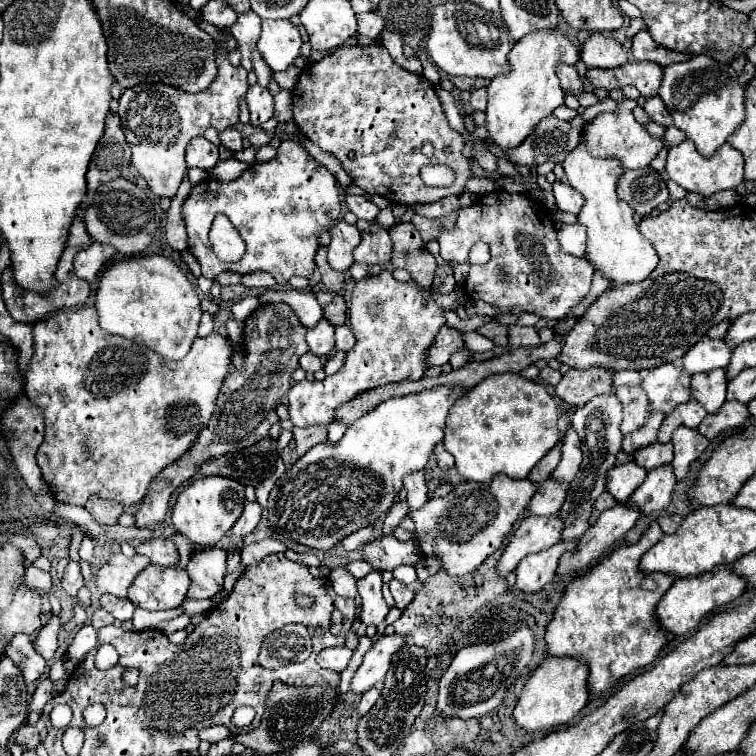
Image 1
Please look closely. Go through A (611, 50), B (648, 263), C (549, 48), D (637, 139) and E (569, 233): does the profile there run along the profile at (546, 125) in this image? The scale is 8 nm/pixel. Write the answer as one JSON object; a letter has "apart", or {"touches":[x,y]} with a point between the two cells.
{"A":"apart","B":{"touches":[571,151]},"C":{"touches":[529,133]},"D":{"touches":[594,117]},"E":"apart"}

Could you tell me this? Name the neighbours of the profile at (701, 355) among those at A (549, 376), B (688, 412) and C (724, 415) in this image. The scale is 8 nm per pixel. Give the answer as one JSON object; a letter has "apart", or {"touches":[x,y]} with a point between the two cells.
{"A":"apart","B":"apart","C":"apart"}

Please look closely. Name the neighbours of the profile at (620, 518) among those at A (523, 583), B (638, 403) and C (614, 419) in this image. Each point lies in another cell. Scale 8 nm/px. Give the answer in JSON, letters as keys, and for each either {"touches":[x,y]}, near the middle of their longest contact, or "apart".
{"A":{"touches":[566,552]},"B":"apart","C":{"touches":[583,533]}}

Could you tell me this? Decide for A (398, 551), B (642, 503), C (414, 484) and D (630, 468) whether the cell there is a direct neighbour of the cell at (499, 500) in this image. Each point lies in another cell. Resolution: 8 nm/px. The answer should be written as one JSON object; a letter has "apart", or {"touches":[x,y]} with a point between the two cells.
{"A":{"touches":[418,544]},"B":"apart","C":{"touches":[420,507]},"D":"apart"}

